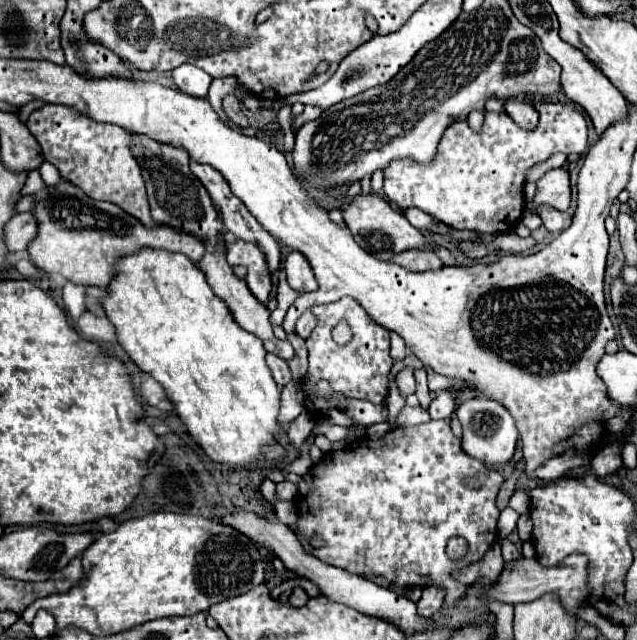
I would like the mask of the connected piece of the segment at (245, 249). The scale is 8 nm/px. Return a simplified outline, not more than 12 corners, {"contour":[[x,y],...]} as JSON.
{"contour":[[237,239],[227,261],[247,267],[245,281],[261,303],[273,283],[265,253],[255,243]]}

